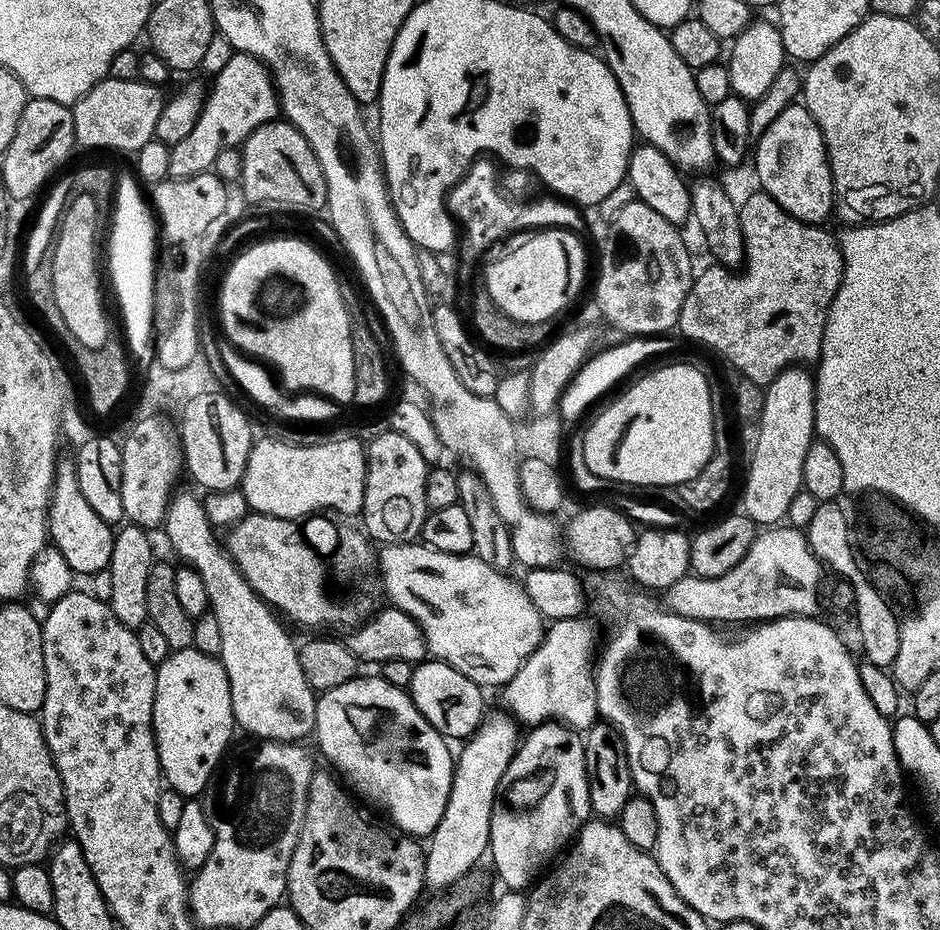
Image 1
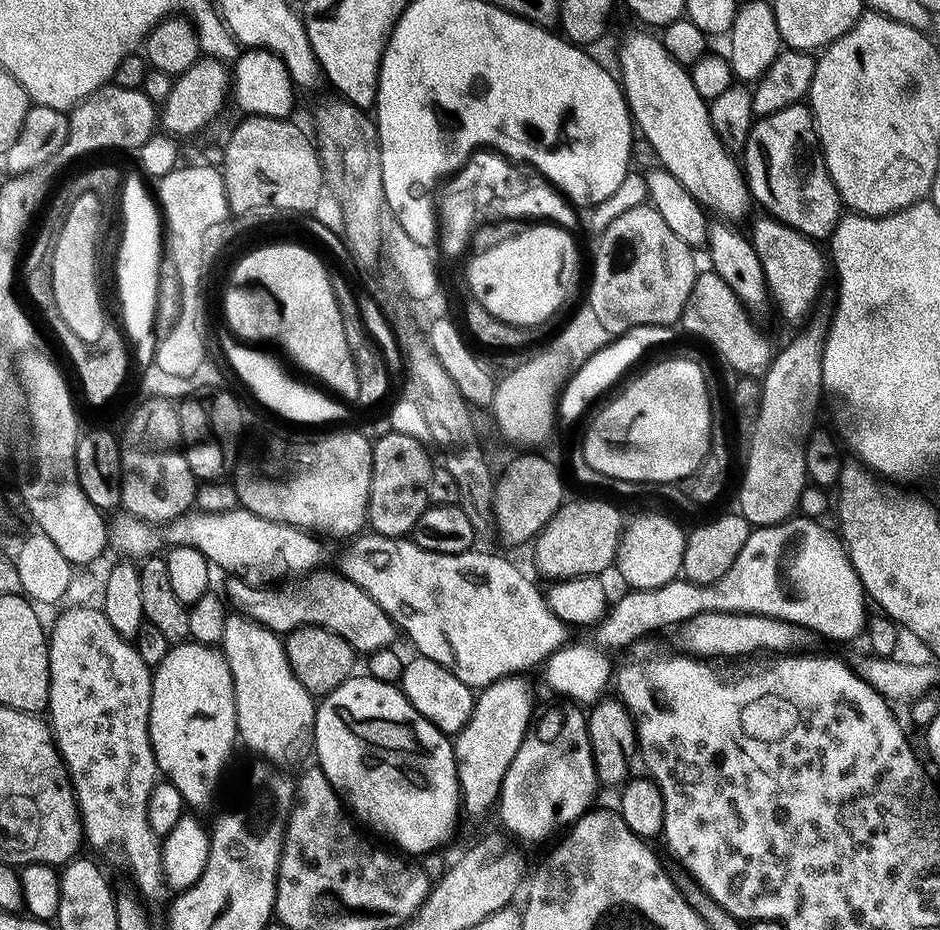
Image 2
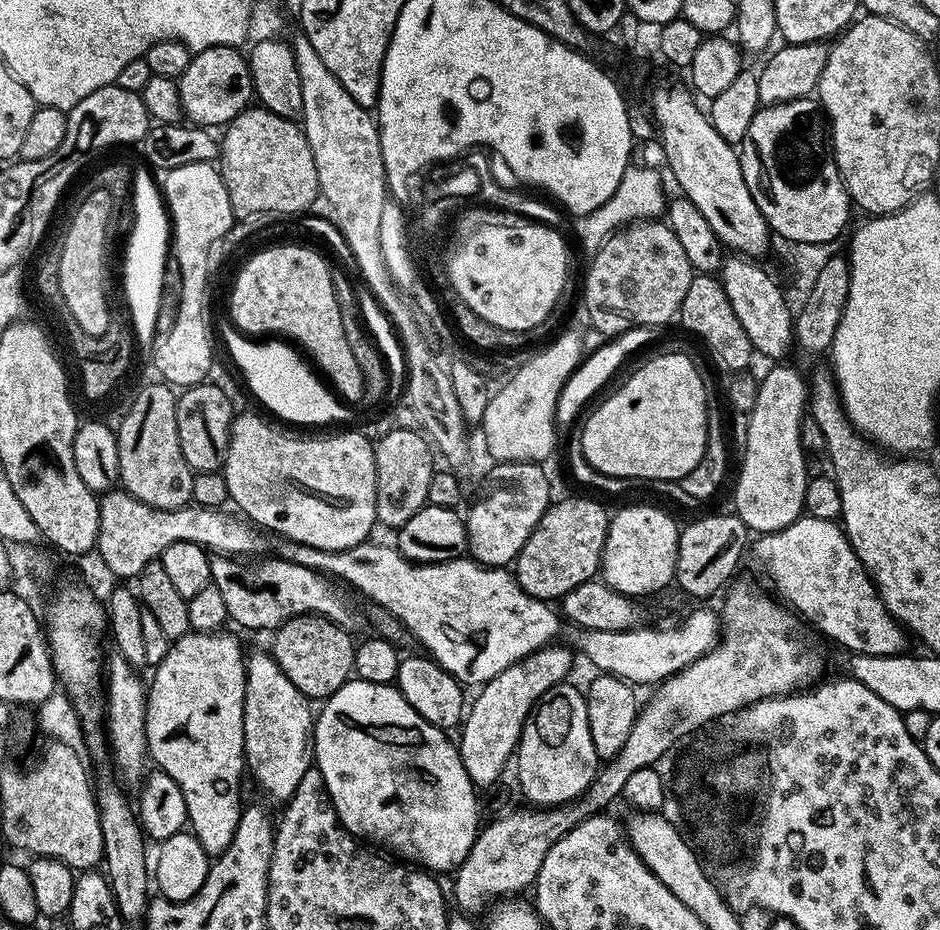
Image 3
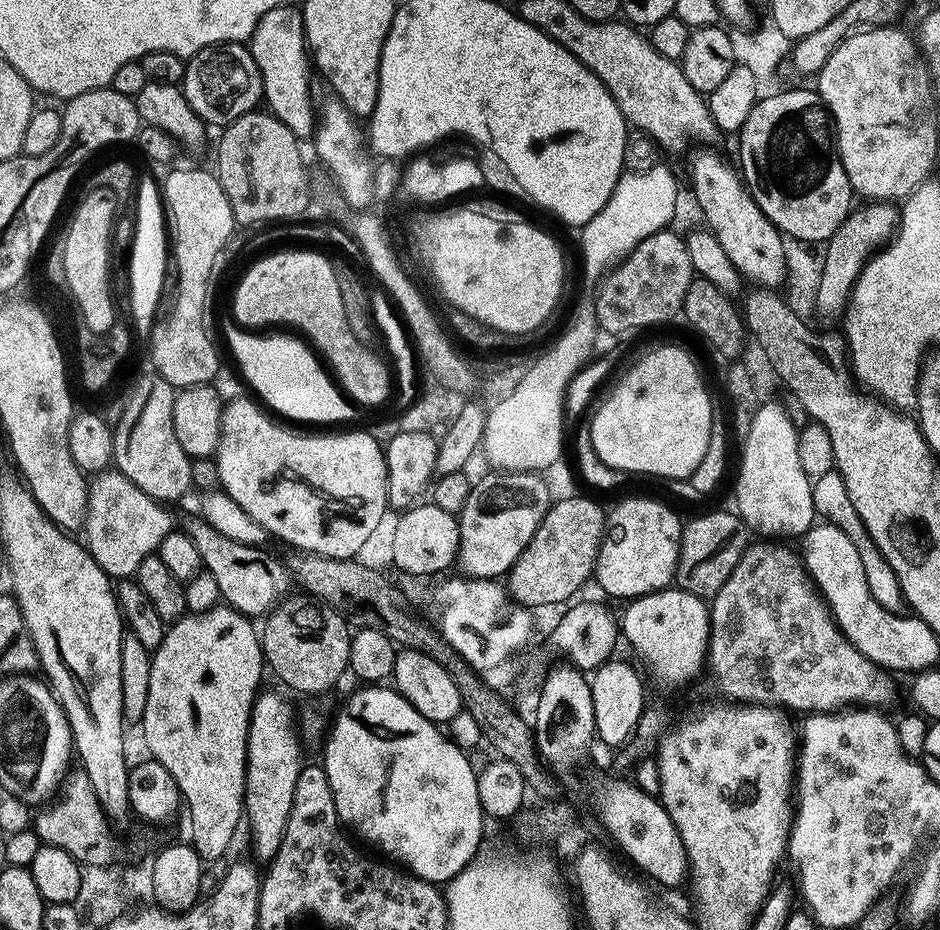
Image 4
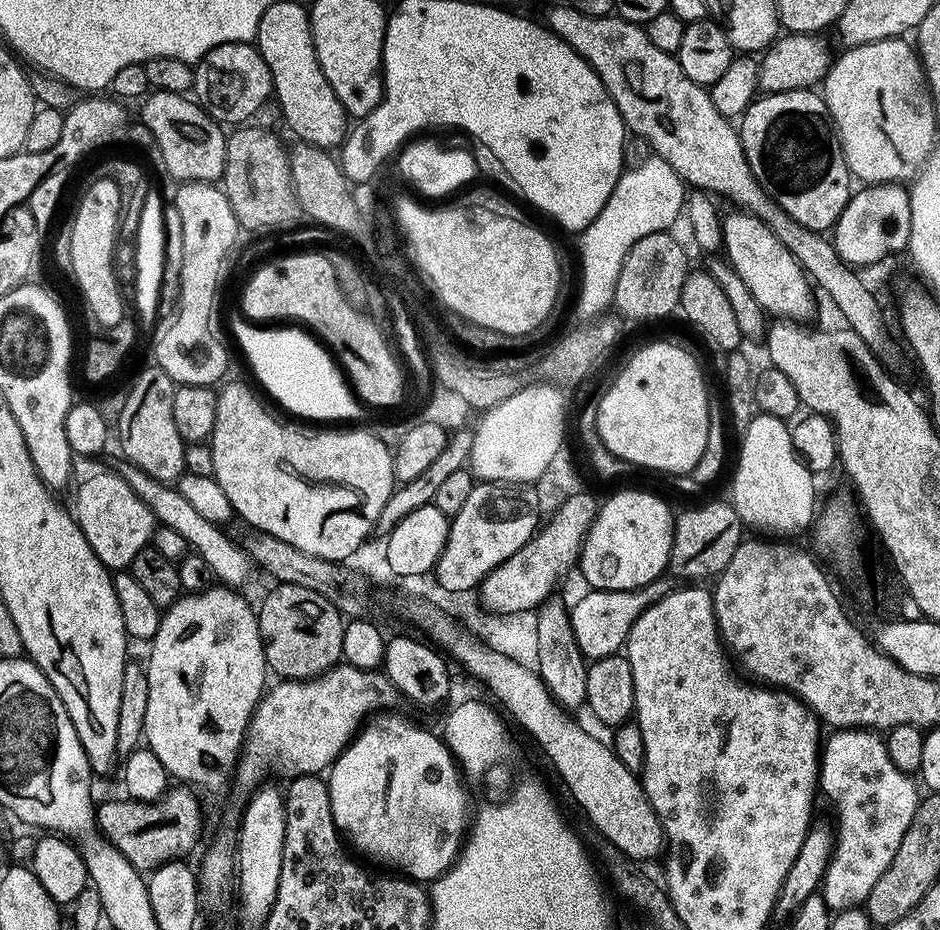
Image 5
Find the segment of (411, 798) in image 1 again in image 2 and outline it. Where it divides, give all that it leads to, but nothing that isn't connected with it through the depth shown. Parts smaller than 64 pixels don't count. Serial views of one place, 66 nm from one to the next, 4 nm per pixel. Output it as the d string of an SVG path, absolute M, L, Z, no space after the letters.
M353 674L323 697L316 706L314 760L342 797L347 811L365 829L373 828L378 835L393 840L401 853L432 852L455 834L462 807L453 741L418 714L396 684L378 682L367 674Z

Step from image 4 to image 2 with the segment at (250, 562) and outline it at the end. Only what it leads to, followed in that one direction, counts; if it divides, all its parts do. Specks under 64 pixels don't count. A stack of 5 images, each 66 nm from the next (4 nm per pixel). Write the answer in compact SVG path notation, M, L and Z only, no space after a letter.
M336 570L324 572L306 581L304 588L292 584L285 592L280 586L257 586L235 578L229 581L227 599L233 605L236 603L243 615L274 633L287 634L301 626L325 628L337 632L357 654L371 654L383 648L391 648L397 643L397 626L382 606Z

